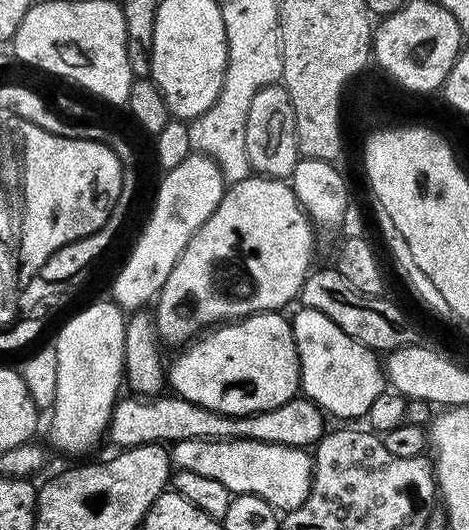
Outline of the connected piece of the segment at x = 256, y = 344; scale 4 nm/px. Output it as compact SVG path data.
M275 311L272 313L254 313L250 317L245 317L239 322L226 323L199 336L190 344L187 344L185 349L166 369L166 381L177 396L192 404L199 405L202 408L209 409L211 413L223 413L225 417L249 417L252 413L263 413L264 411L272 411L274 408L279 408L282 404L288 403L294 397L299 396L299 377L301 375L301 364L298 362L297 345L294 342L293 327L291 322L285 317L282 318L281 312Z

